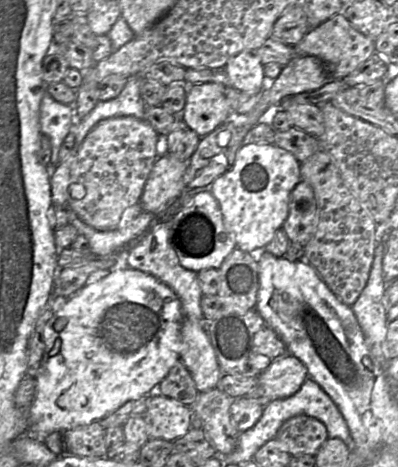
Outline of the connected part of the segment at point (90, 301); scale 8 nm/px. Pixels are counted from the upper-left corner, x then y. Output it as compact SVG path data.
M132 268L111 270L107 276L100 280L91 284L85 284L76 294L65 301L46 325L45 351L38 373L34 376L36 379L36 393L29 407L28 432L33 435L49 435L52 432L63 432L93 422L99 422L126 402L156 392L158 385L168 375L170 369L178 360L181 360L181 327L184 318L181 302L176 294L155 277L139 270Z

